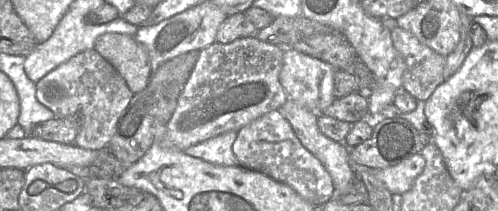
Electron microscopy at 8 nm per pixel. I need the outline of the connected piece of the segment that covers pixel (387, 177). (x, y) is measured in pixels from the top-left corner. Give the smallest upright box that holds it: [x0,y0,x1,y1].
[375,154,426,195]

